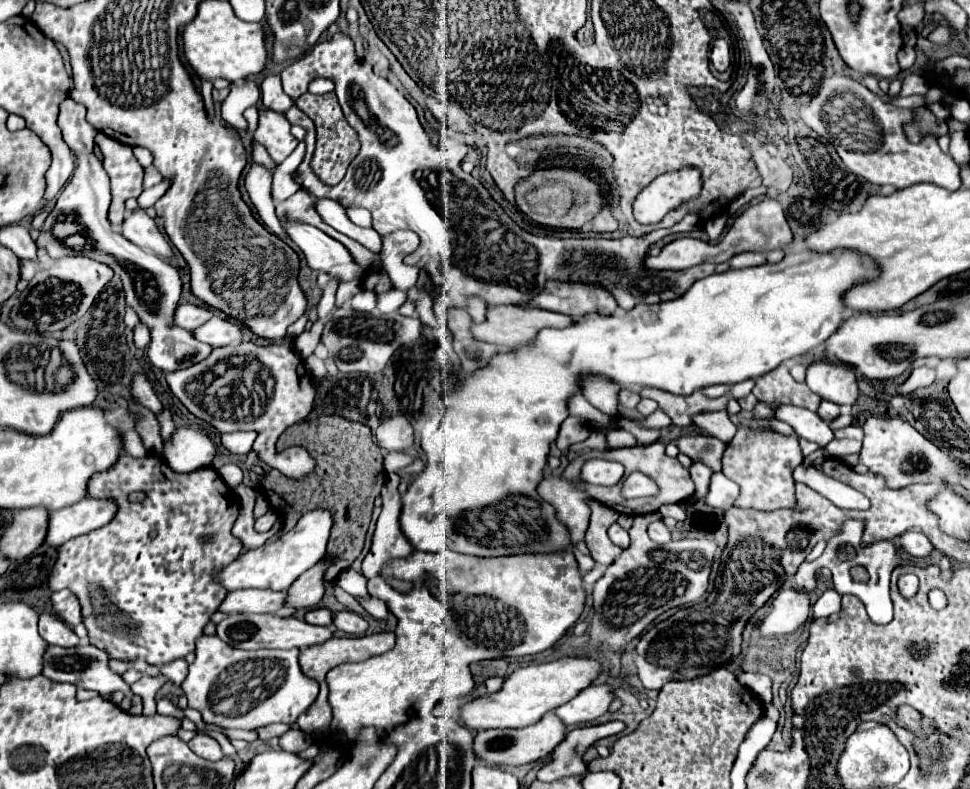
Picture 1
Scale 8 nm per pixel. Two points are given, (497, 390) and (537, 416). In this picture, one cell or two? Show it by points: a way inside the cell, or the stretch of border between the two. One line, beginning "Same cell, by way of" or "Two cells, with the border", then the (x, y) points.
Same cell, by way of (535, 415)

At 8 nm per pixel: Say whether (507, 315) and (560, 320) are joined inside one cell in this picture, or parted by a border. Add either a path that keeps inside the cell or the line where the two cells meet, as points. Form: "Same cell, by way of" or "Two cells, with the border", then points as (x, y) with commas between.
Same cell, by way of (533, 318)

